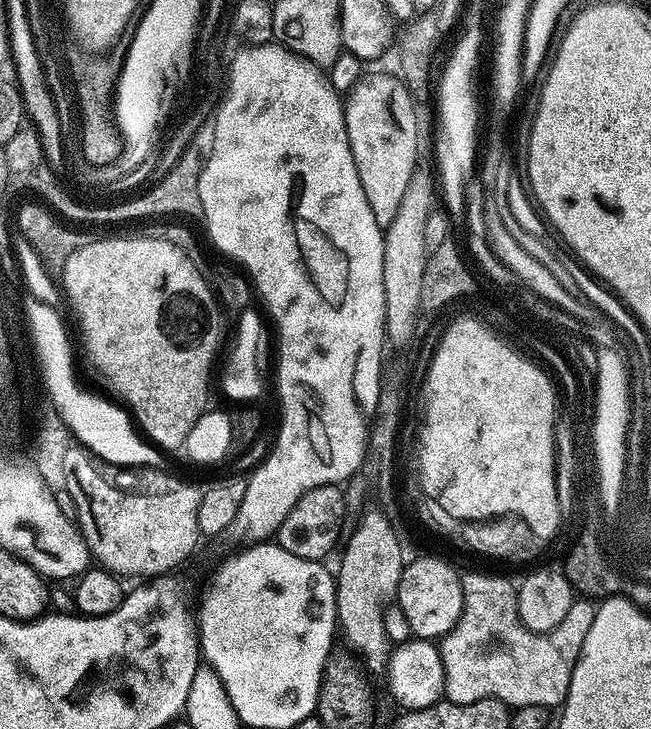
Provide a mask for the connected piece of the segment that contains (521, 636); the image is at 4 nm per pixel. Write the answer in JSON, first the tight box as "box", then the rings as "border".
{"box":[439,572,597,710],"border":[[[464,572],[464,609],[458,622],[439,641],[444,667],[444,696],[452,704],[486,698],[501,700],[509,709],[540,706],[556,710],[570,690],[570,678],[582,642],[594,622],[597,605],[588,598],[573,599],[566,618],[549,632],[532,632],[521,622],[516,605],[517,585],[504,576]]]}

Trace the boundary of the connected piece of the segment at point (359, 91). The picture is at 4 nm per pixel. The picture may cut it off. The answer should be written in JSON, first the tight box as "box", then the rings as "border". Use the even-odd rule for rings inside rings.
{"box":[344,75,418,230],"border":[[[399,75],[361,79],[347,95],[344,121],[350,154],[354,154],[354,166],[358,170],[358,182],[362,182],[370,210],[374,210],[374,222],[378,222],[380,229],[387,230],[402,206],[402,198],[406,198],[406,190],[418,167],[417,127],[412,96]]]}

